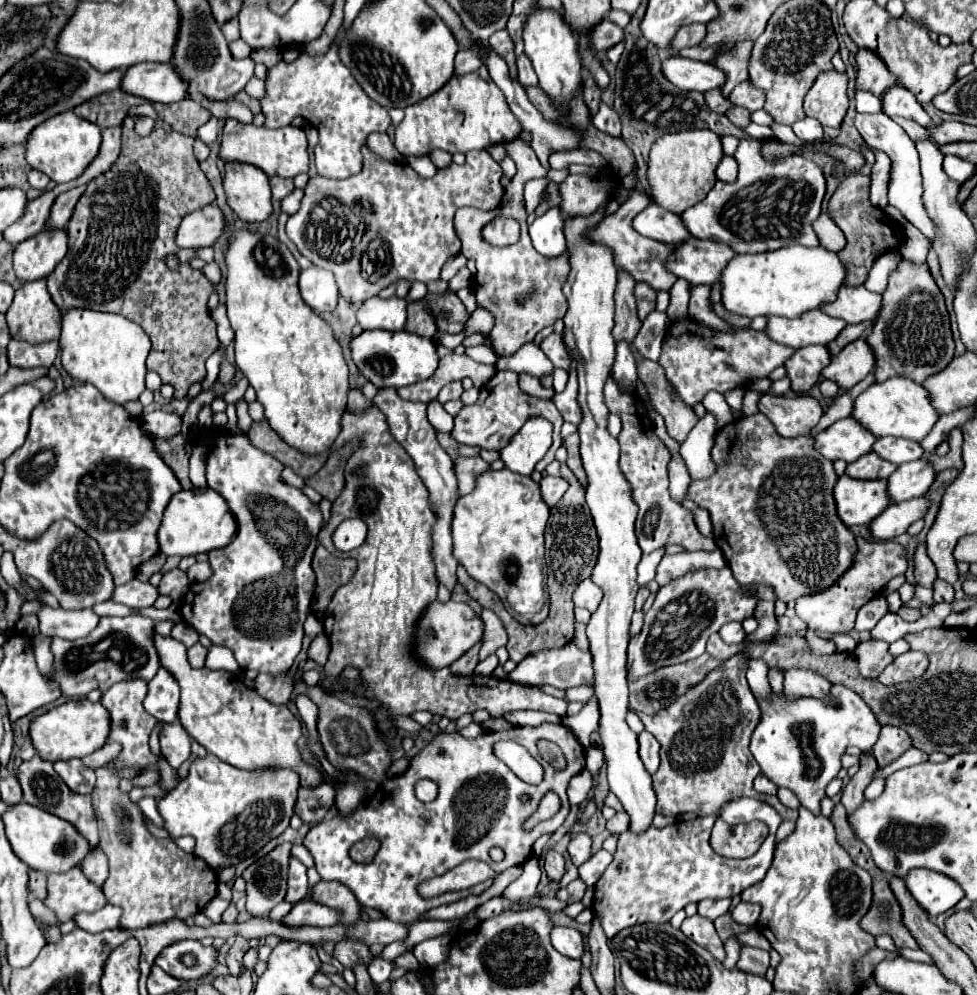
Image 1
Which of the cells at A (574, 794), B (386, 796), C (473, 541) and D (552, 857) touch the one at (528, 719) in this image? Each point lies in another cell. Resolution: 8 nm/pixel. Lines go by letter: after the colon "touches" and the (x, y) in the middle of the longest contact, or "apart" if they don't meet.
A: apart
B: touches (539, 724)
C: apart
D: apart

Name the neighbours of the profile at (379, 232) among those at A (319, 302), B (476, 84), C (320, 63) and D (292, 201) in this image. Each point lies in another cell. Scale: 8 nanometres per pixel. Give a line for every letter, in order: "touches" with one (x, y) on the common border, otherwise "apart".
A: touches (323, 269)
B: touches (475, 149)
C: touches (349, 176)
D: touches (300, 203)

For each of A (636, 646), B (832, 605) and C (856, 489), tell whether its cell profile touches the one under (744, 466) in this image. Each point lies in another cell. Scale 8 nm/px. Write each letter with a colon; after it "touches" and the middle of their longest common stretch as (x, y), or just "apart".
A: touches (735, 578)
B: touches (839, 576)
C: touches (836, 507)

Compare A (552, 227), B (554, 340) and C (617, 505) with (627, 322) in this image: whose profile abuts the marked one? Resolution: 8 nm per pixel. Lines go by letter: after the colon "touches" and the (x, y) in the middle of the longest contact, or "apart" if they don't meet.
A: apart
B: apart
C: touches (614, 307)

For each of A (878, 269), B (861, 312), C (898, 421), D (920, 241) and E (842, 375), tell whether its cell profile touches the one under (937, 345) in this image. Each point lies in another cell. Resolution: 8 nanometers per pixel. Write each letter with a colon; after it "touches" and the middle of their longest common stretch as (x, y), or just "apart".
A: touches (890, 275)
B: touches (881, 308)
C: touches (900, 376)
D: touches (912, 262)
E: touches (872, 352)

